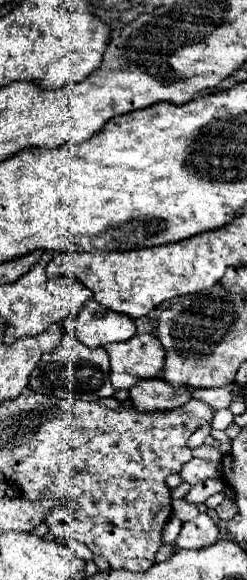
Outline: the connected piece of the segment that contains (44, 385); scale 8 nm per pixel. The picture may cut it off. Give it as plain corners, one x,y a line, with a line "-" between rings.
66,334
54,352
42,356
36,370
30,374
28,386
34,392
52,394
58,398
78,398
88,402
108,398
114,394
114,388
110,384
110,360
106,356
106,350
88,348
72,334

